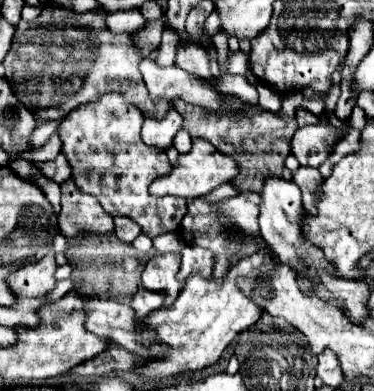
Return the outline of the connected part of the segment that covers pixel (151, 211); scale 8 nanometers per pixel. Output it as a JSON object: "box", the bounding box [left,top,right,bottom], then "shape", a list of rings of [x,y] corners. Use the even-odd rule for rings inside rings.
{"box":[60,94,186,238],"shape":[[[104,94],[100,100],[90,102],[90,106],[82,106],[74,112],[70,112],[62,124],[60,124],[60,140],[62,140],[62,154],[68,158],[72,170],[74,170],[74,182],[82,192],[88,192],[98,198],[102,208],[110,216],[128,216],[134,222],[140,224],[142,232],[150,238],[156,238],[166,232],[176,232],[180,228],[180,222],[186,214],[186,200],[176,196],[164,196],[164,198],[150,198],[148,186],[154,182],[154,178],[170,172],[170,162],[166,160],[166,152],[154,146],[146,146],[140,138],[144,116],[138,108],[130,106],[122,94]]]}

